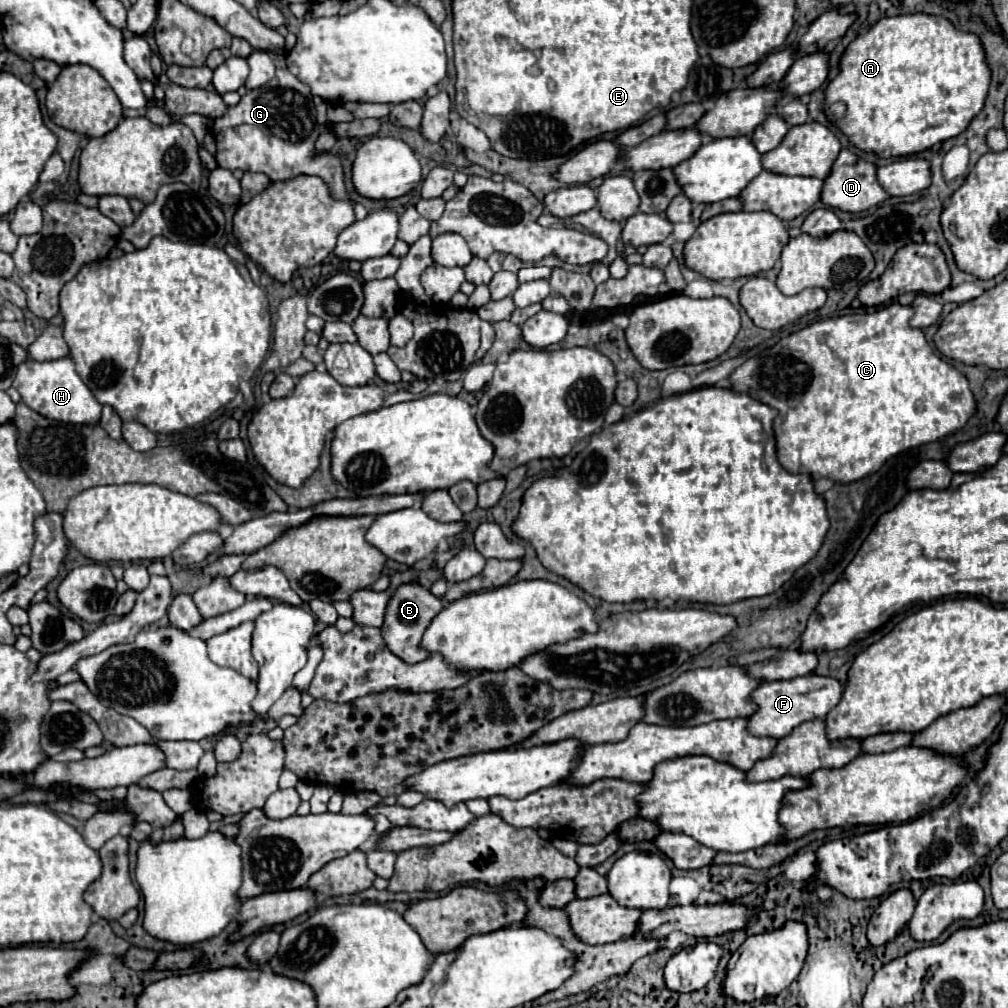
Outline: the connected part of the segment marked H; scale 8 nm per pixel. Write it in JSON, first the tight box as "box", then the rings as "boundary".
{"box":[13,357,101,425],"boundary":[[[63,357],[57,361],[25,361],[19,365],[19,371],[15,375],[13,387],[21,393],[21,399],[27,407],[41,413],[43,417],[65,421],[65,423],[85,423],[85,425],[97,425],[101,417],[101,403],[93,397],[89,387],[81,381],[81,377],[75,371],[75,365],[71,357]]]}

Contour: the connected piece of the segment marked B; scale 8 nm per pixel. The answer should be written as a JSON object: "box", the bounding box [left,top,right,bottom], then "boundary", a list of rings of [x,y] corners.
{"box":[381,583,443,663],"boundary":[[[403,583],[397,587],[395,595],[389,599],[389,605],[385,609],[385,621],[381,625],[381,635],[385,645],[389,645],[389,651],[397,657],[401,657],[407,663],[419,663],[429,657],[427,651],[419,649],[419,641],[431,623],[431,619],[443,609],[443,603],[439,597],[435,597],[429,589],[425,589],[419,583]]]}

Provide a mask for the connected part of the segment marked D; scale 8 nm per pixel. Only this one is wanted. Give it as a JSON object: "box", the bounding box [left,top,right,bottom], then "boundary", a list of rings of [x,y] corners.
{"box":[821,149,889,213],"boundary":[[[841,149],[837,159],[833,161],[831,173],[823,181],[821,201],[827,207],[833,207],[833,209],[841,209],[841,211],[849,211],[849,213],[859,213],[859,211],[865,211],[869,207],[885,201],[887,197],[889,195],[885,193],[885,189],[877,183],[877,167],[873,163],[869,163],[869,161],[859,159],[849,149]]]}

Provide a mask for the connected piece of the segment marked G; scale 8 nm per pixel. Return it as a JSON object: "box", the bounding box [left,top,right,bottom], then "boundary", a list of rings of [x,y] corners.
{"box":[211,69,347,197],"boundary":[[[277,69],[277,75],[269,83],[247,91],[235,107],[227,107],[221,117],[213,119],[211,133],[217,141],[217,165],[223,169],[259,171],[271,181],[285,181],[299,173],[319,175],[331,187],[333,197],[347,197],[339,157],[315,153],[321,127],[315,119],[313,95],[309,87],[287,69]]]}

